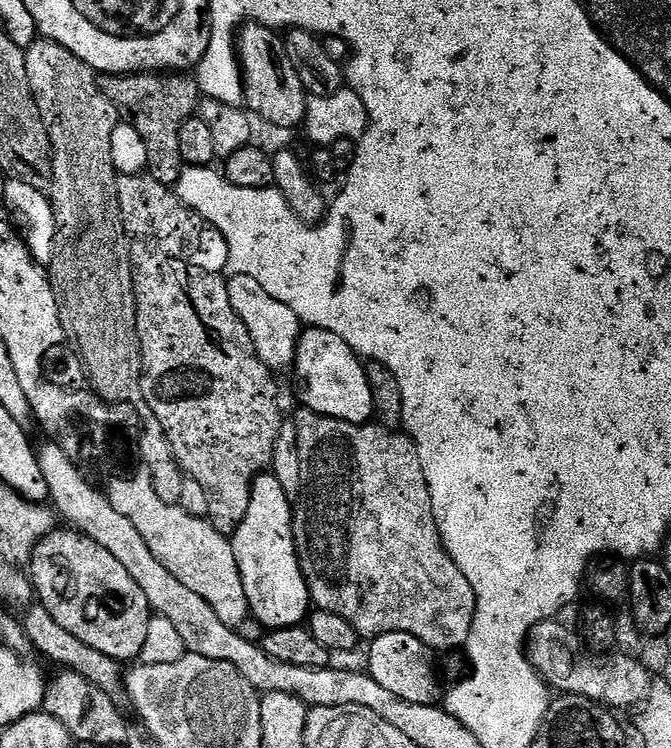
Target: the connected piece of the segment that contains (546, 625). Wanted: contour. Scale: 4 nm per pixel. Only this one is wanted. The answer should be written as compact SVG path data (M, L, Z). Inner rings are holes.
M560 618L535 624L528 631L526 651L534 670L545 684L555 691L557 688L557 693L585 696L593 703L605 705L612 710L635 709L643 705L654 687L654 679L648 673L649 665L643 659L632 654L597 654L589 649L575 627L567 628Z

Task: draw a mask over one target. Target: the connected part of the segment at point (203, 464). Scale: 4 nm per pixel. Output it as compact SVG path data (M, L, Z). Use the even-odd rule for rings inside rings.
M156 292L136 301L144 404L152 411L153 421L162 426L185 477L204 491L208 499L206 516L214 530L231 538L236 535L242 518L246 518L246 510L250 510L252 483L271 465L274 442L280 436L282 417L280 396L276 393L277 377L256 357L256 352L244 352L244 344L240 348L208 348L203 328L179 328L180 324L172 328L172 312L164 312L164 308L172 308L172 304L164 304L164 296L156 296Z

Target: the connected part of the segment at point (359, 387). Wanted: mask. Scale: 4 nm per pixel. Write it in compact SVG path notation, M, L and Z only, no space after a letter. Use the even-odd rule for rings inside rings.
M305 327L296 347L295 372L300 400L310 411L328 416L324 418L341 424L366 424L373 419L367 367L355 350L338 338L338 334L330 334L330 330L321 328Z

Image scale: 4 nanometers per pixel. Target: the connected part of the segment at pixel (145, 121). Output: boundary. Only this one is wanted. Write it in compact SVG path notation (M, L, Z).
M104 74L99 77L100 89L116 107L119 119L134 126L146 142L147 175L158 182L175 186L179 181L182 161L178 150L180 127L197 115L202 93L188 74Z

